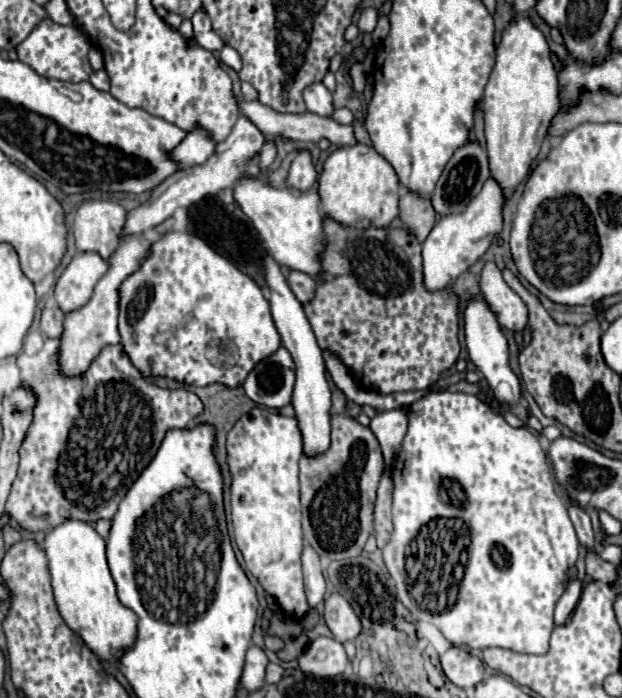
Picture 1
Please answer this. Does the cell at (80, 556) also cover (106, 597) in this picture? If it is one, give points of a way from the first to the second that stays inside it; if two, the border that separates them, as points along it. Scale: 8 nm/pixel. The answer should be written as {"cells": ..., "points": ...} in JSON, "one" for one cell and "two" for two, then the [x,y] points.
{"cells":"one","points":[[87,577]]}

